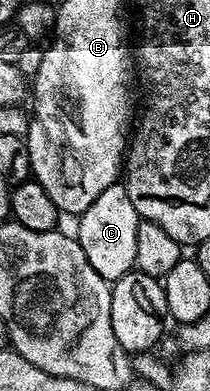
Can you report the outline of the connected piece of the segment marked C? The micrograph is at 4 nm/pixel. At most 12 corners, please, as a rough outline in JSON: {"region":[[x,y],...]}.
{"region":[[123,182],[80,214],[75,239],[94,273],[135,268],[140,220]]}

